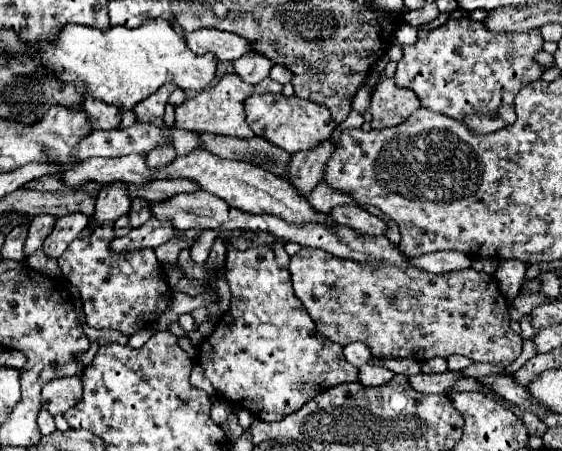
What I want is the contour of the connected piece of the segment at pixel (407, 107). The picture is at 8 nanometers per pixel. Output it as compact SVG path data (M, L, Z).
M384 77L374 87L370 97L372 129L400 125L418 107L420 107L420 101L414 91L406 87L398 87L392 77Z

